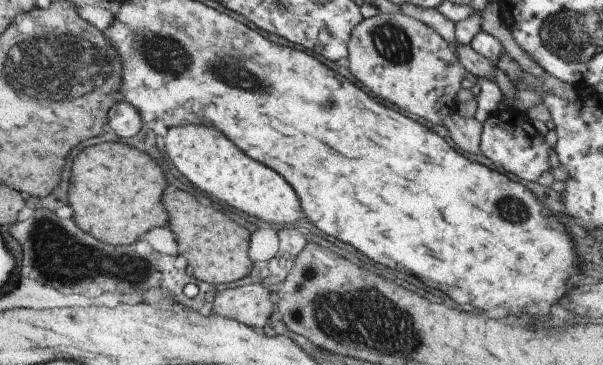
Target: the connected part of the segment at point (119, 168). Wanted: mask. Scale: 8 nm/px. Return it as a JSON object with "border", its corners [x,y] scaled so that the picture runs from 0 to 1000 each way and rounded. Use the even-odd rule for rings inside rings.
{"border":[[[169,389],[163,400],[139,405],[126,427],[123,455],[119,455],[113,548],[116,548],[116,564],[123,570],[123,603],[139,636],[179,668],[219,668],[222,658],[229,658],[229,647],[242,641],[245,630],[275,614],[279,581],[269,564],[269,532],[275,515],[279,515],[279,493],[272,482],[272,466],[259,444],[252,444],[245,422],[202,389]]]}

